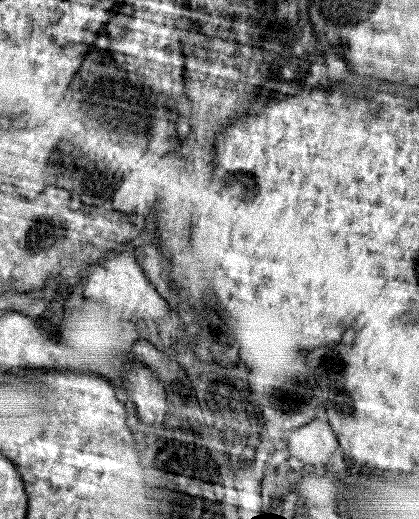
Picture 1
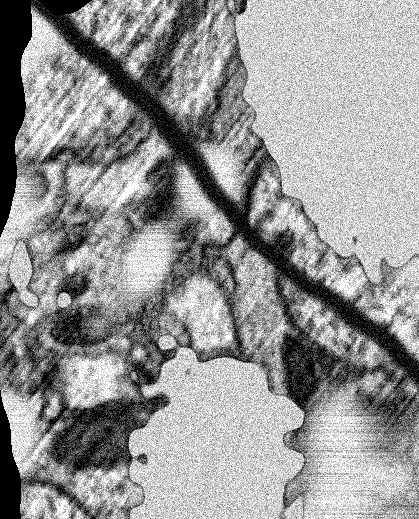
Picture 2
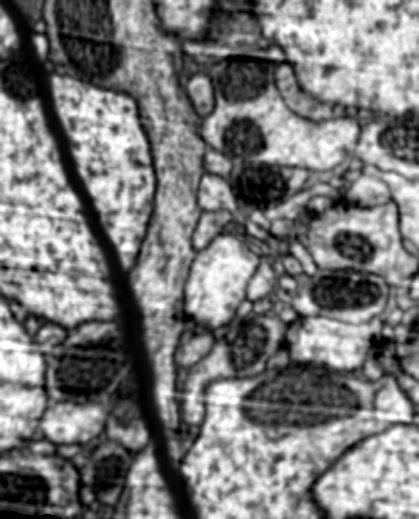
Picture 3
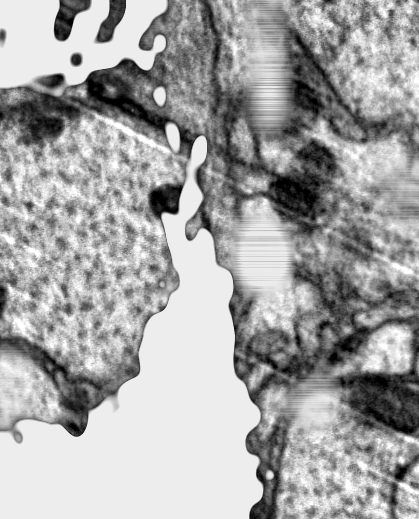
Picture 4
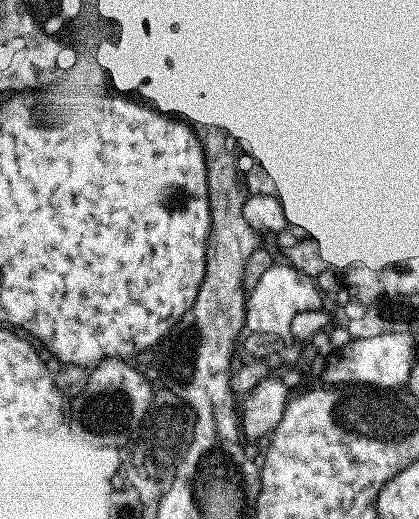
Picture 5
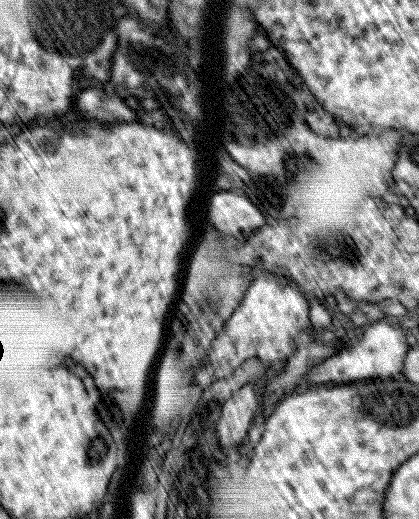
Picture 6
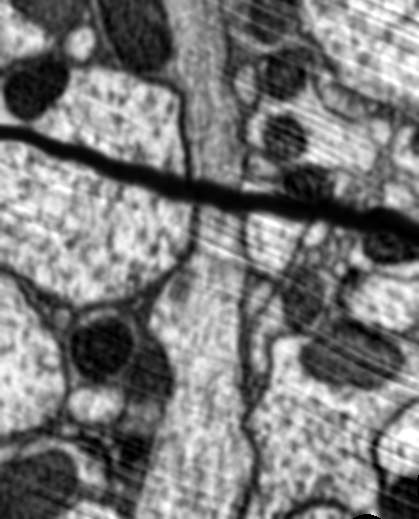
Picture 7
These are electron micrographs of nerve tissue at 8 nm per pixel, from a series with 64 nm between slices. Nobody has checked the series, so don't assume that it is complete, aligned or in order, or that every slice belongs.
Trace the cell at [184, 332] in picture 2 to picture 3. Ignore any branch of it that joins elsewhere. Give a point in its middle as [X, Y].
[261, 284]

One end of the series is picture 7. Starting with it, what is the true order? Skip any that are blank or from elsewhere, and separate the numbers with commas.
7, 3, 2, 5, 4, 1, 6

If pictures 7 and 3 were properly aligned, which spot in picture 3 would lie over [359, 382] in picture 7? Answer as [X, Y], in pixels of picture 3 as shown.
[301, 421]

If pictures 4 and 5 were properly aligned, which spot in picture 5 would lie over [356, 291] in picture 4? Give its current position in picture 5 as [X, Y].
[354, 299]

